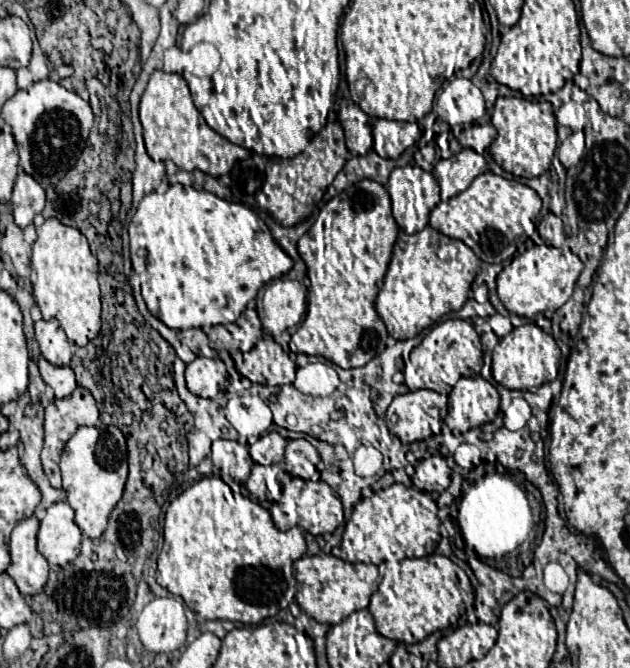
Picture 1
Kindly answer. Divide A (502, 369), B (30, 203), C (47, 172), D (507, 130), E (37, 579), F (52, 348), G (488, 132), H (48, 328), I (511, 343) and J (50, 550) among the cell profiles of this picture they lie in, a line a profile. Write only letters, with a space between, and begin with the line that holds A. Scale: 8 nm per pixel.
A I
B
C
D
E
F H
G
J

